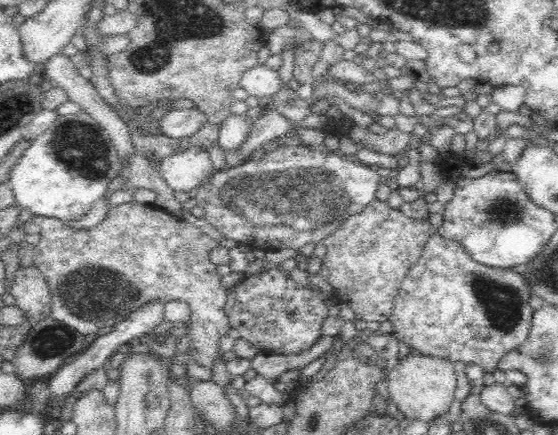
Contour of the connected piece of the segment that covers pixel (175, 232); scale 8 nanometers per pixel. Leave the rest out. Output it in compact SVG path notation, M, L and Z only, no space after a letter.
M135 201L117 205L117 207L110 207L106 218L90 229L77 229L77 231L75 231L75 229L71 229L66 222L52 219L51 217L33 216L29 223L38 225L41 228L39 243L34 246L34 266L45 276L45 280L50 288L50 295L52 296L51 317L53 319L72 327L75 331L91 339L96 336L96 332L99 331L99 329L103 329L103 327L115 327L117 322L123 321L125 317L129 317L131 311L137 311L139 307L153 304L154 302L161 302L161 304L165 305L171 301L185 301L190 307L190 312L194 318L194 322L191 323L189 331L191 337L189 343L192 350L189 362L197 363L197 365L201 365L201 367L205 367L205 369L213 369L213 367L215 367L215 361L217 361L219 357L222 357L222 352L219 349L219 339L225 337L230 329L224 309L228 289L225 289L223 283L221 283L222 276L217 273L218 265L215 265L209 260L209 253L211 253L215 247L218 247L219 243L205 235L203 231L200 231L200 227L187 221L179 221L161 208L153 205L144 205L144 203Z

